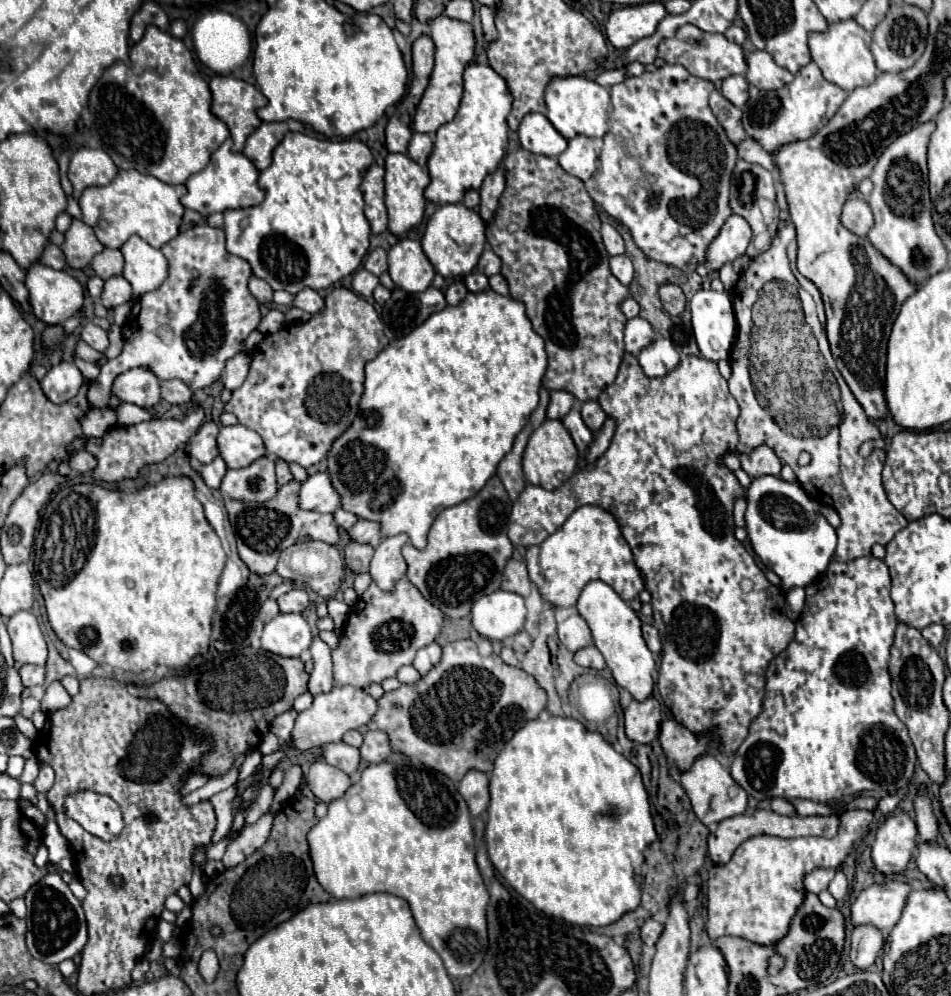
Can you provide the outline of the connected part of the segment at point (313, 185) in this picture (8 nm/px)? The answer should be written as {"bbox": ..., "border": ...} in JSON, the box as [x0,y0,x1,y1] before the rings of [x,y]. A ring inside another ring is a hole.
{"bbox":[224,132,374,294],"border":[[[286,132],[284,140],[276,146],[274,150],[274,156],[272,156],[272,164],[260,172],[260,184],[262,188],[266,190],[266,198],[262,204],[258,206],[252,206],[252,208],[242,208],[242,210],[226,210],[224,212],[224,230],[226,230],[226,248],[234,254],[234,256],[240,256],[244,258],[250,266],[252,266],[252,272],[258,276],[258,278],[264,278],[274,290],[286,290],[290,294],[298,294],[302,288],[314,288],[314,290],[324,290],[324,288],[330,288],[334,282],[338,282],[340,278],[352,274],[364,254],[368,252],[368,244],[370,244],[370,224],[364,216],[364,200],[362,200],[362,192],[360,192],[360,182],[366,174],[366,170],[370,168],[370,164],[374,162],[372,158],[372,152],[366,144],[362,144],[360,140],[320,140],[320,138],[312,138],[312,136],[306,136],[306,134],[300,134],[300,132]]]}

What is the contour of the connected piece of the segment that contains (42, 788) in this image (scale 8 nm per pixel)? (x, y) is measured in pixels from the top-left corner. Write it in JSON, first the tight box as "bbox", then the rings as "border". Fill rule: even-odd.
{"bbox":[34,764,54,794],"border":[[[40,764],[40,774],[38,774],[36,782],[34,782],[34,788],[38,792],[46,794],[52,788],[52,784],[54,784],[54,772],[52,772],[52,768],[48,764]]]}

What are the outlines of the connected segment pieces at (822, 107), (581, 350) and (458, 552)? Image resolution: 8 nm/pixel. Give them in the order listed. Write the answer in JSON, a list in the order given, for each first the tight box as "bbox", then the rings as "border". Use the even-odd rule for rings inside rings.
[{"bbox":[742,62,846,154],"border":[[[810,62],[794,74],[794,80],[786,84],[786,88],[774,92],[762,92],[752,88],[750,98],[744,106],[742,124],[746,134],[756,138],[772,154],[782,144],[814,136],[836,114],[846,96],[846,90],[838,88],[836,84],[830,84],[822,76],[820,68],[814,62]]]},{"bbox":[486,148,630,402],"border":[[[518,148],[504,156],[502,168],[506,170],[506,190],[500,196],[492,222],[488,224],[486,238],[490,248],[502,260],[502,276],[508,282],[510,296],[524,302],[532,328],[544,338],[548,368],[542,386],[546,390],[564,390],[580,402],[596,400],[598,394],[614,382],[624,356],[626,316],[620,306],[630,290],[608,268],[610,256],[602,244],[600,218],[594,200],[588,196],[584,182],[566,174],[554,158]],[[510,224],[516,224],[518,230],[508,232]]]},{"bbox":[402,476,514,618],"border":[[[492,476],[486,486],[470,500],[444,508],[428,534],[428,546],[416,550],[406,544],[402,554],[408,562],[406,578],[422,592],[422,596],[438,606],[450,618],[464,618],[478,596],[500,590],[506,560],[510,560],[514,546],[506,536],[512,500],[502,488],[498,476]]]}]

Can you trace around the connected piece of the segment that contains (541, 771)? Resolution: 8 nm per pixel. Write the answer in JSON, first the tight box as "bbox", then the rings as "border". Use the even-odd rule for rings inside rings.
{"bbox":[486,716,656,926],"border":[[[550,716],[548,720],[530,720],[526,726],[522,726],[510,742],[506,742],[504,750],[498,754],[494,760],[494,770],[490,774],[490,806],[488,806],[488,824],[486,824],[486,844],[488,844],[488,856],[494,868],[502,874],[502,878],[520,894],[524,896],[530,904],[534,904],[540,912],[560,918],[568,924],[576,926],[608,926],[616,920],[620,920],[626,912],[634,910],[640,904],[640,884],[642,884],[642,862],[644,862],[644,850],[656,840],[656,830],[654,822],[650,816],[650,804],[648,804],[648,794],[642,784],[640,770],[622,754],[618,754],[598,732],[586,730],[580,722],[572,718],[554,718]],[[616,822],[622,826],[618,830]]]}

